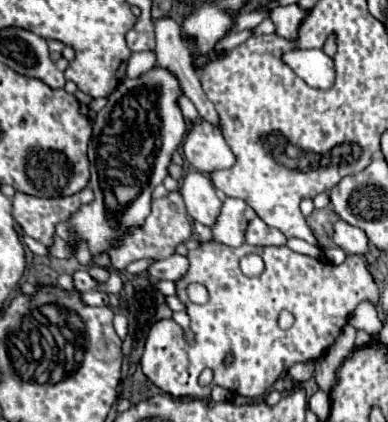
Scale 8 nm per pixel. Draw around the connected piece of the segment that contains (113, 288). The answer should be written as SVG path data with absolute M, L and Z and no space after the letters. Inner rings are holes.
M112 271L110 273L109 279L105 283L101 283L98 289L107 294L119 294L122 290L123 285L121 285L121 278L117 271Z

